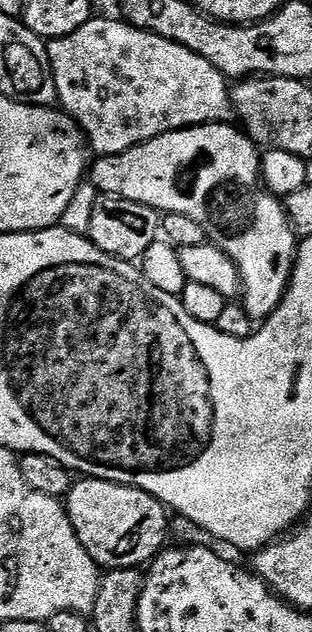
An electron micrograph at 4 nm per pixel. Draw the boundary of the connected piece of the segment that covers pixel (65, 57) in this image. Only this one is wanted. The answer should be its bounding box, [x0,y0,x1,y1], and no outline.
[47,18,233,157]

